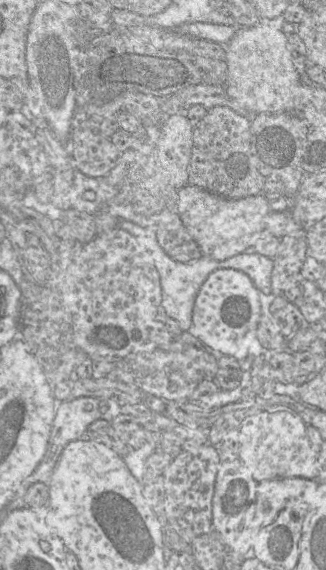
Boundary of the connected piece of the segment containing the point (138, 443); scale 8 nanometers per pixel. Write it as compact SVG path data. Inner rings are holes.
M153 422L138 426L134 432L129 434L120 434L130 446L129 453L123 458L131 474L141 483L145 471L147 458L157 449L161 440L162 430Z

